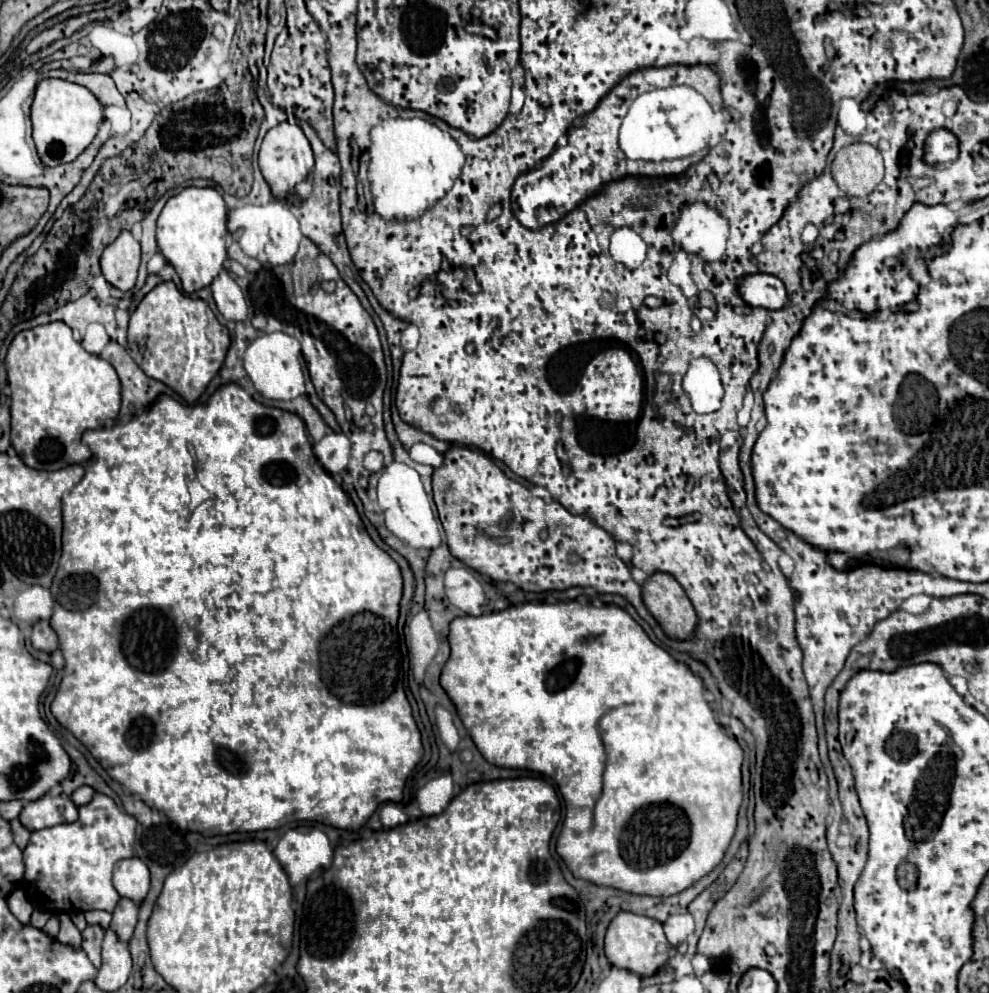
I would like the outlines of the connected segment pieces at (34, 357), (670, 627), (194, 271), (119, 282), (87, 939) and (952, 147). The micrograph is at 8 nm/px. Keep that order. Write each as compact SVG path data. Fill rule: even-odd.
M52 321L52 323L46 323L46 325L38 325L38 327L32 327L32 329L26 329L26 331L20 331L10 349L8 349L8 355L6 355L6 371L8 371L8 385L12 389L10 393L10 411L12 411L12 447L16 449L18 457L32 469L44 469L44 471L58 471L58 469L64 469L68 465L74 465L74 463L86 463L90 457L92 457L92 451L88 447L84 447L80 443L82 439L82 433L86 429L92 429L92 427L104 427L108 419L116 419L118 417L118 411L120 411L120 379L118 379L118 373L116 369L104 361L102 357L98 355L92 355L88 353L74 337L72 337L72 329L64 323L64 321Z
M654 573L642 585L642 591L648 611L660 623L668 637L680 641L694 637L698 615L688 595L672 575Z
M186 187L178 195L170 197L164 205L164 211L158 219L158 249L166 261L176 269L182 289L186 293L200 291L208 287L214 277L218 277L228 253L226 253L226 235L228 235L228 207L222 195L212 187Z
M122 231L114 243L110 243L100 259L102 275L110 285L120 291L130 291L136 283L140 265L140 243L130 231Z
M88 925L82 931L82 937L84 937L84 941L82 941L84 953L88 955L88 959L92 961L94 967L100 967L100 949L102 949L102 939L104 939L104 929L98 925L94 925L94 927Z
M932 131L926 141L926 155L928 163L952 163L958 157L958 143L950 131Z

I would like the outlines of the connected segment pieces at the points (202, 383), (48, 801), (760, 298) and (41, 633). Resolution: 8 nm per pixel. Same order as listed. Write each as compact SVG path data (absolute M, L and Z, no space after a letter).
M166 281L156 285L130 315L128 343L132 359L136 359L148 377L172 387L186 403L194 403L222 367L230 347L230 335L206 301L184 295L172 281Z
M44 795L36 801L26 801L20 813L20 821L30 829L44 829L54 827L60 823L72 823L78 819L78 809L66 795Z
M748 275L740 283L742 299L752 307L764 307L770 311L784 309L788 305L788 293L784 283L774 275Z
M40 619L34 623L32 627L32 637L30 637L32 645L40 651L52 653L58 647L58 635L56 631L50 627L50 623L46 619Z

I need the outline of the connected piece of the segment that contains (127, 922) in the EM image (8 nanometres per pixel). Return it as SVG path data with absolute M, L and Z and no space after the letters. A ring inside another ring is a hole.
M120 899L112 913L110 929L116 931L116 935L122 943L128 943L132 939L136 921L138 921L138 905L132 903L130 899Z

